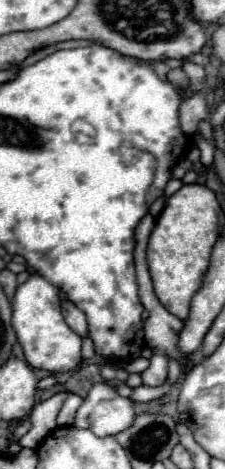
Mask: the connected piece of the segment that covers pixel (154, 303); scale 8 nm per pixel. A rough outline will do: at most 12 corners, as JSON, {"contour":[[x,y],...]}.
{"contour":[[154,216],[138,224],[134,248],[148,346],[180,358],[176,340],[182,320],[154,296],[146,266],[146,244]]}

